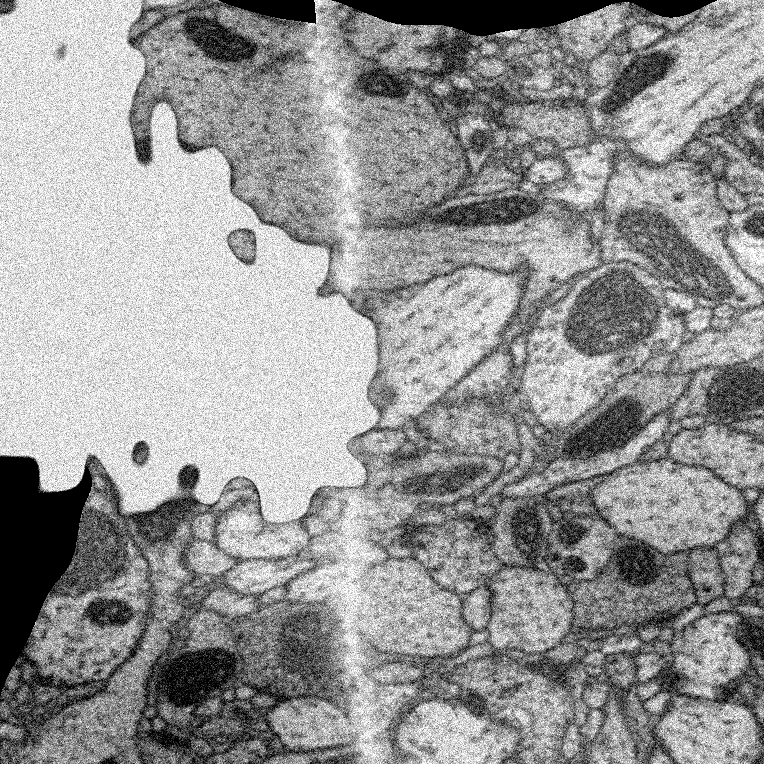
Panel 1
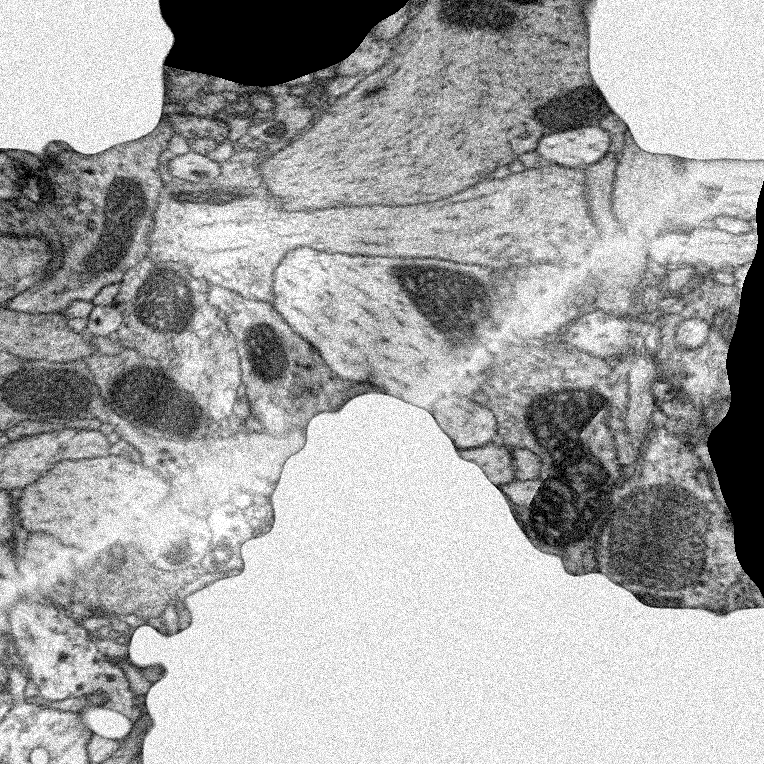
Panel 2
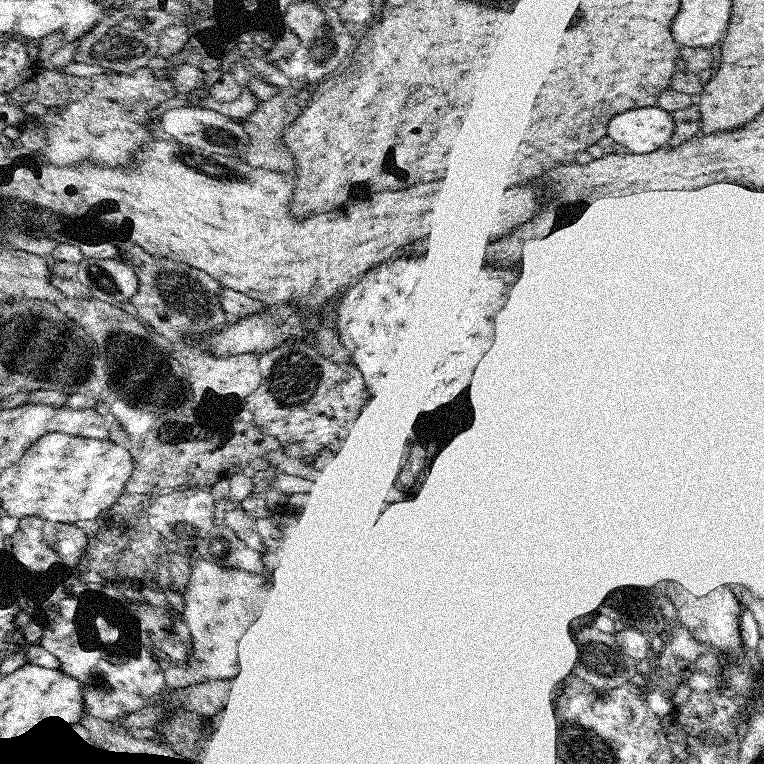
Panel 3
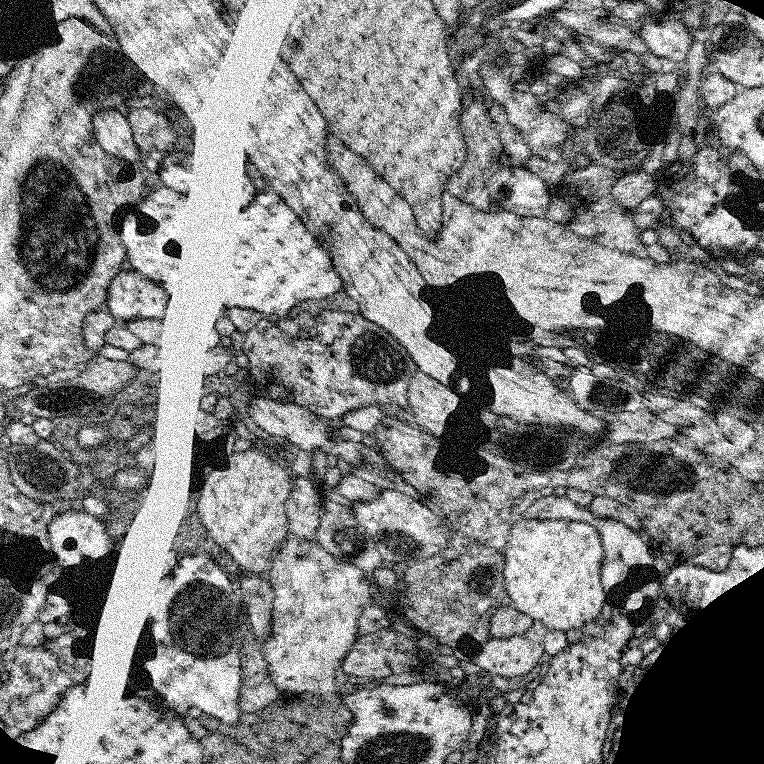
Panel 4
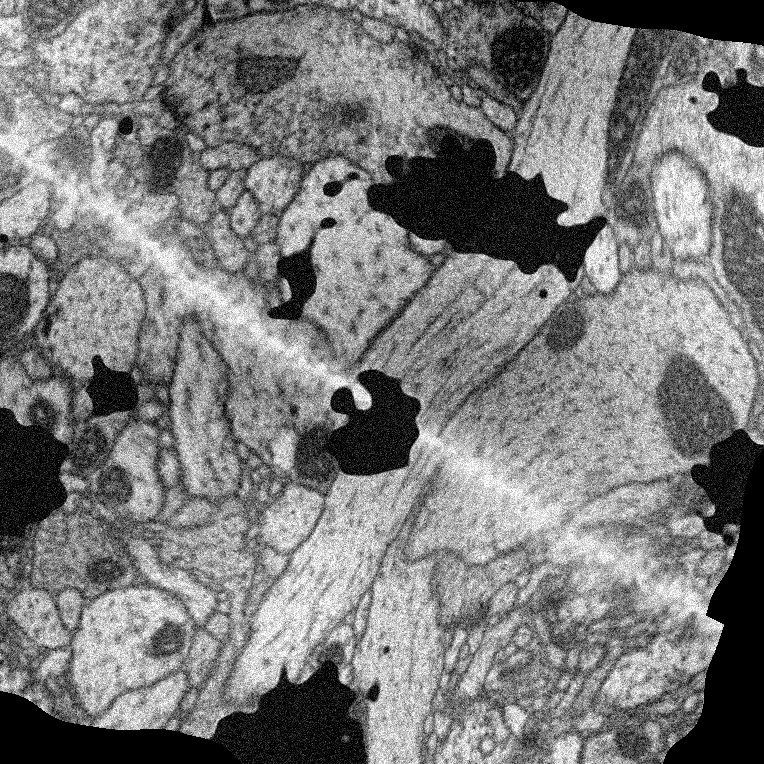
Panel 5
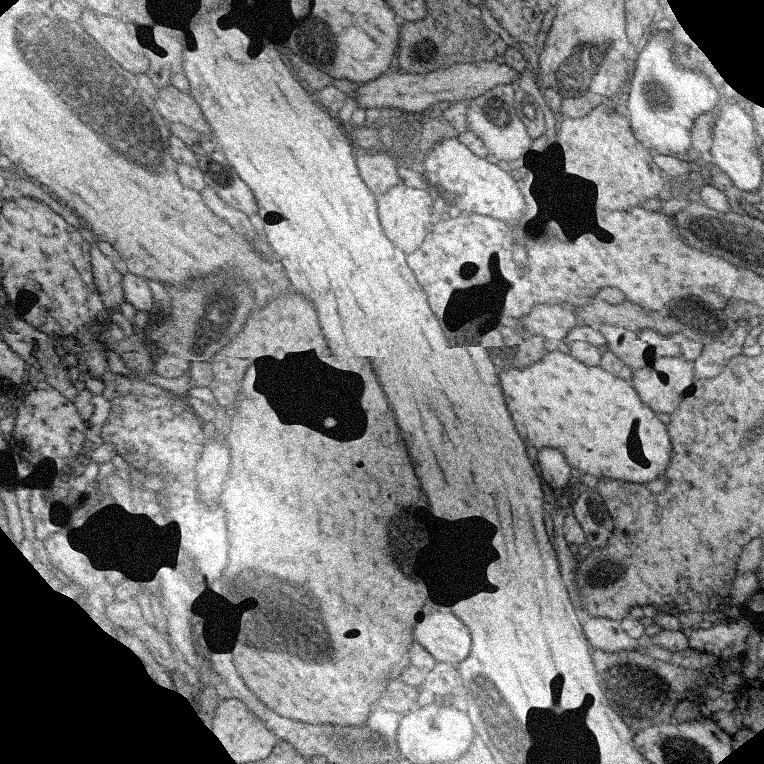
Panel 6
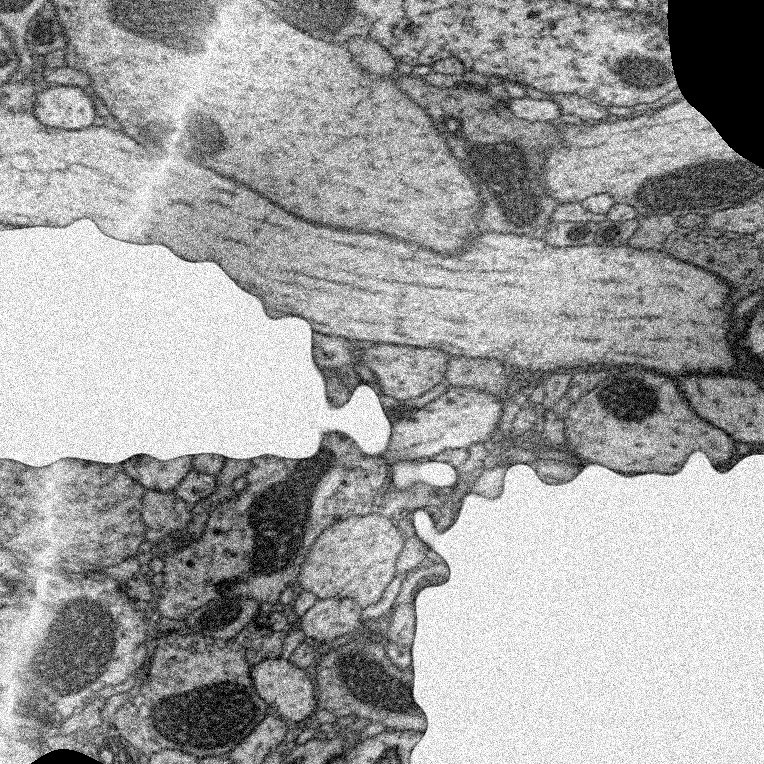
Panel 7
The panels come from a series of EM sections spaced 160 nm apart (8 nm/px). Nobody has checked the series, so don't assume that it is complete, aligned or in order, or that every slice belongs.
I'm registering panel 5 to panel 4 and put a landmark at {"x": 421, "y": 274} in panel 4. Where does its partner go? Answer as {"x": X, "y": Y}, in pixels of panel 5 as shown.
{"x": 394, "y": 529}

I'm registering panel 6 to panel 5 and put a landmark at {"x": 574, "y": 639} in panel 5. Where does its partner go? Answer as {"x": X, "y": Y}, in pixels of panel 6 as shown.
{"x": 123, "y": 406}

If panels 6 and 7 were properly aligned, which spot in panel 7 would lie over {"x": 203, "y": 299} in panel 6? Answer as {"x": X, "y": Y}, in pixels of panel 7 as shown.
{"x": 485, "y": 151}

